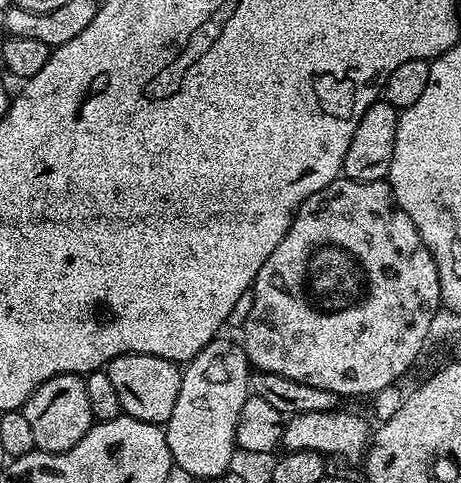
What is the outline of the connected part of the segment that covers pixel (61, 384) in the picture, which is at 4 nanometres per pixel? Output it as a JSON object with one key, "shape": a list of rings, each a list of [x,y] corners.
{"shape":[[[59,374],[46,380],[24,401],[22,409],[32,429],[36,450],[46,454],[61,454],[74,448],[94,424],[90,396],[86,396],[84,378],[78,374]]]}

